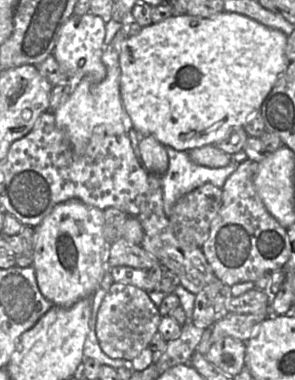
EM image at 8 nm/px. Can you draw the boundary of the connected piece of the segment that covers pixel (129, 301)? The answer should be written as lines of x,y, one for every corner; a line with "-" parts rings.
113,283
105,295
98,312
96,322
96,335
102,351
112,359
132,361
148,345
153,336
158,332
158,326
162,319
158,307
149,298
148,292
132,285

